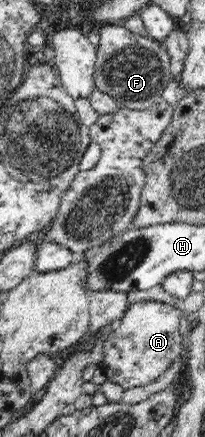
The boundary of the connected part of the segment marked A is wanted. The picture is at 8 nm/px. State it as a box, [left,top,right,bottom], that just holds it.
[100,300,183,390]

